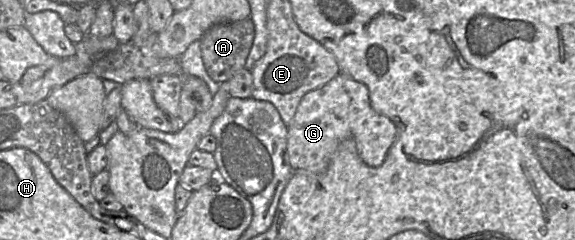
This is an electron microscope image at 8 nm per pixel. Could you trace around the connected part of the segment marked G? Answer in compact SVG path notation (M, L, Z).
M339 73L322 87L302 97L287 127L288 160L293 170L320 174L328 168L339 144L352 140L362 161L370 167L379 167L385 161L396 136L394 122L373 109L368 88L350 76Z

